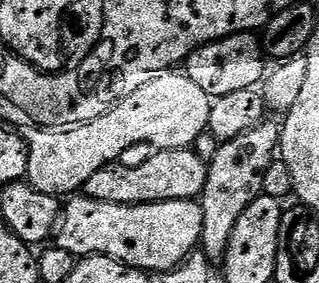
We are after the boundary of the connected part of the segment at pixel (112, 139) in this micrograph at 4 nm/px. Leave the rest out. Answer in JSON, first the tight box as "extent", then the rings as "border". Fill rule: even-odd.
{"extent":[26,68,213,199],"border":[[[170,68],[145,76],[113,109],[106,110],[101,117],[84,119],[81,128],[33,128],[33,133],[26,137],[29,153],[27,184],[46,195],[64,199],[69,195],[79,194],[90,175],[102,171],[102,167],[119,162],[123,158],[120,156],[135,145],[153,145],[151,148],[156,151],[195,146],[198,135],[208,132],[212,103],[213,98],[206,91],[202,91],[202,87],[198,87],[198,83],[194,83],[194,79],[190,79],[187,72]]]}

